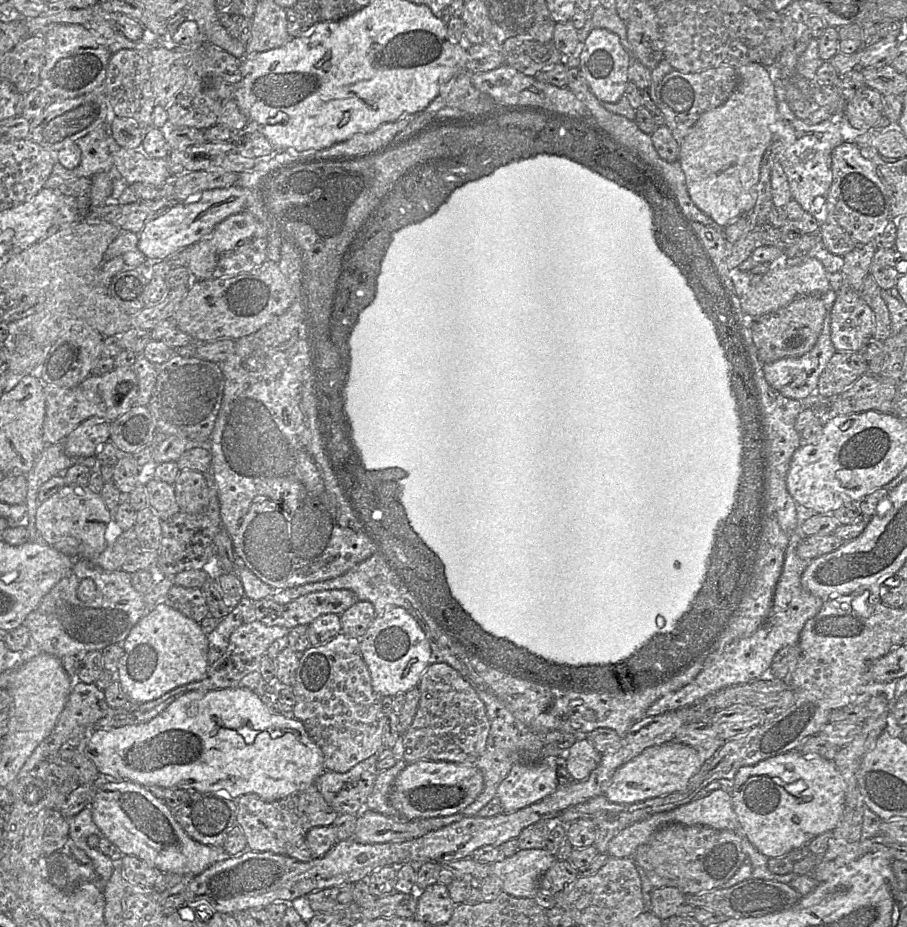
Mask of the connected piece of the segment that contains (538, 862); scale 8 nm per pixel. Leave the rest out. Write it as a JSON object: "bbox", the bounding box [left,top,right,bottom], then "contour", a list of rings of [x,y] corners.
{"bbox":[491,849,555,898],"contour":[[[545,849],[518,850],[511,857],[491,863],[491,874],[497,876],[502,889],[518,898],[534,898],[542,875],[554,863],[555,857]]]}

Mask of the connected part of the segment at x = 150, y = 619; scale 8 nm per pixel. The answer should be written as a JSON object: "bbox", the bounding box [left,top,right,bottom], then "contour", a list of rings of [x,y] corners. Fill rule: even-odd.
{"bbox":[115,601,209,702],"contour":[[[165,601],[156,604],[132,627],[122,643],[124,654],[115,674],[123,692],[136,702],[148,702],[188,683],[203,679],[209,667],[208,640],[200,624]]]}

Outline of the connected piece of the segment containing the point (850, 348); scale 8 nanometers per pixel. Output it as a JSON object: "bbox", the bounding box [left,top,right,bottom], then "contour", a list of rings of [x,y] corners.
{"bbox":[831,287,874,352],"contour":[[[842,287],[831,310],[831,340],[838,352],[857,352],[874,333],[874,313],[860,292]]]}

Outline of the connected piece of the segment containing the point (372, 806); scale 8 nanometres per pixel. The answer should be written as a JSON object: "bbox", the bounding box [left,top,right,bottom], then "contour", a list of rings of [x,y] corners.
{"bbox":[366,759,407,817],"contour":[[[403,759],[398,760],[393,767],[378,773],[373,790],[366,802],[366,809],[388,817],[400,817],[391,803],[391,794],[398,774],[406,765],[407,763]]]}

